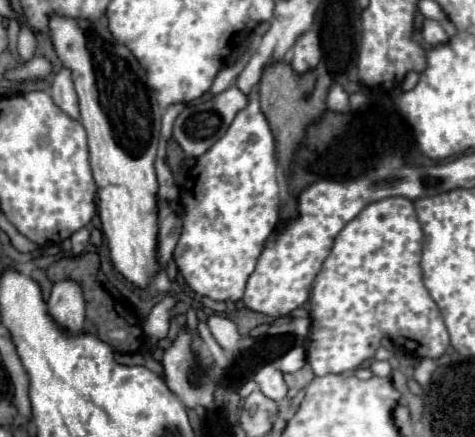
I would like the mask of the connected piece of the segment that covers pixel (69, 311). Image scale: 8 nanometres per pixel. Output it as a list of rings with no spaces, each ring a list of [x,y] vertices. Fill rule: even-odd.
[[[75,280],[55,282],[49,296],[49,314],[69,332],[81,332],[85,322],[83,288]]]

